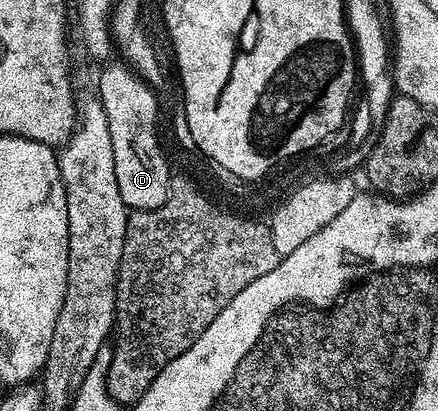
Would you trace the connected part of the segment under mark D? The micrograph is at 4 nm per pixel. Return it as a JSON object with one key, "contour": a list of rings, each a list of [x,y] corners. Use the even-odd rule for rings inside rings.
{"contour":[[[122,61],[107,62],[99,71],[102,72],[98,75],[96,94],[104,105],[104,113],[108,113],[108,133],[112,135],[112,161],[116,161],[120,197],[130,211],[160,209],[168,197],[168,165],[156,130],[160,123],[159,96]]]}

